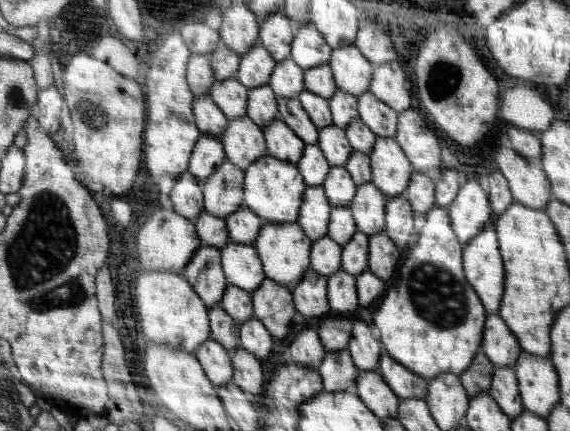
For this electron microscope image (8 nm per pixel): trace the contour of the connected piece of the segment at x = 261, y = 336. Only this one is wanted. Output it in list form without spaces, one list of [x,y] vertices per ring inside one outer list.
[[[254,317],[240,325],[240,347],[252,353],[258,360],[267,359],[271,354],[272,334]]]

